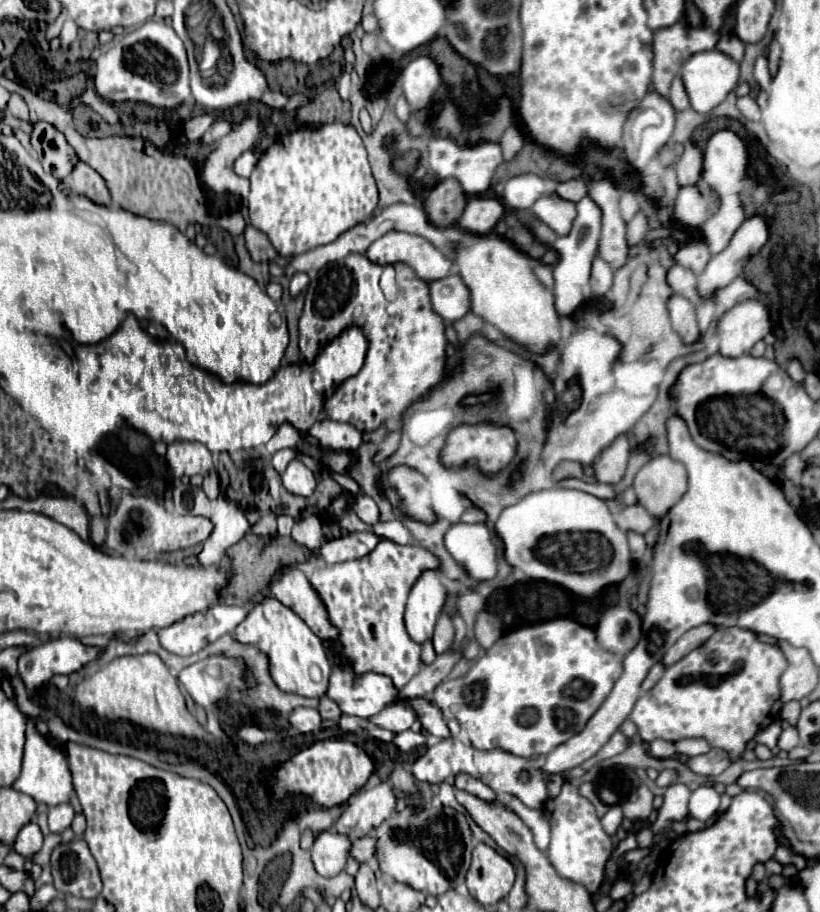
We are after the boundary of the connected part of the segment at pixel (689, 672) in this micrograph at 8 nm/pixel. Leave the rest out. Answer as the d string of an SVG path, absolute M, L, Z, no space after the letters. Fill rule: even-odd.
M738 626L718 628L700 648L666 668L664 676L654 684L654 688L638 698L630 718L638 726L638 734L644 742L652 742L656 738L670 742L678 742L682 738L704 738L712 748L724 750L730 762L738 762L746 750L746 744L780 714L782 702L778 682L786 666L788 660L784 652L776 646L758 642L756 632Z

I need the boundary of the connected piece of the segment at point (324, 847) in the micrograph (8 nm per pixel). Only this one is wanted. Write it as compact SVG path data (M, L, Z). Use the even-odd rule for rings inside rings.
M332 830L318 834L312 846L312 860L314 860L316 872L326 878L340 874L346 868L350 848L352 848L352 842L348 840L348 836L336 836L336 832Z

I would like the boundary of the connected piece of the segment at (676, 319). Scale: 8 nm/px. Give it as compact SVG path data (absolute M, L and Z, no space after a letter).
M676 294L668 302L668 312L670 312L672 328L684 340L684 344L694 344L700 338L700 330L698 330L694 306L686 298L682 298L682 296Z

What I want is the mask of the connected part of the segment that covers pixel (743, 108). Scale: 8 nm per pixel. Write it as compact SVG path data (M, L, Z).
M750 96L738 98L738 110L740 110L746 118L760 118L760 108L758 108L756 100L750 98Z

